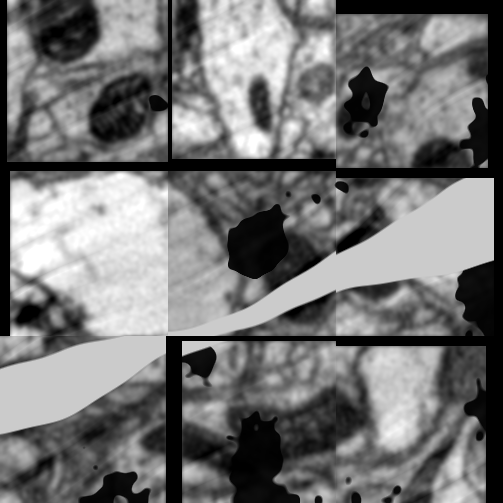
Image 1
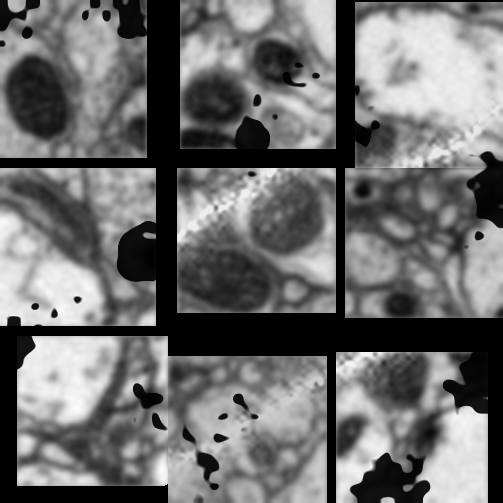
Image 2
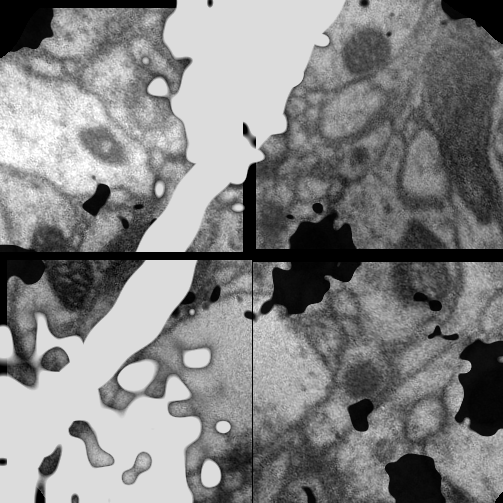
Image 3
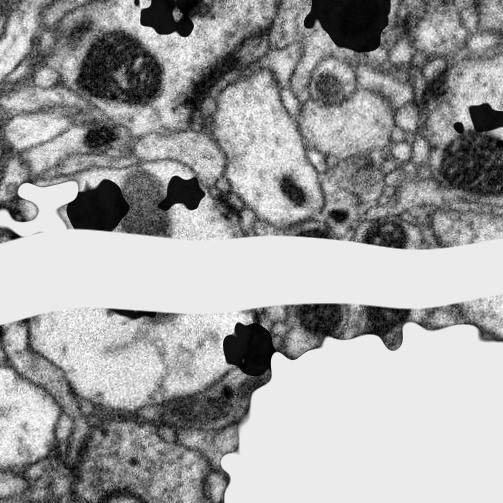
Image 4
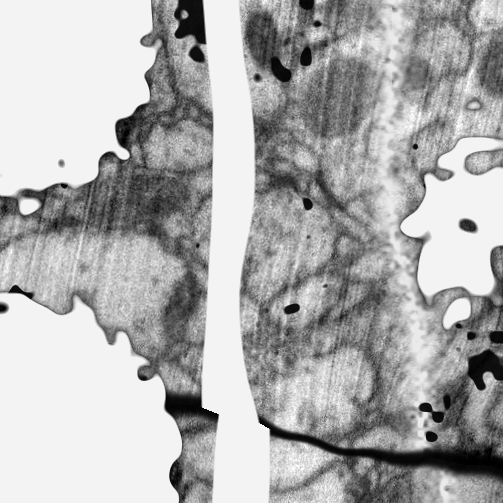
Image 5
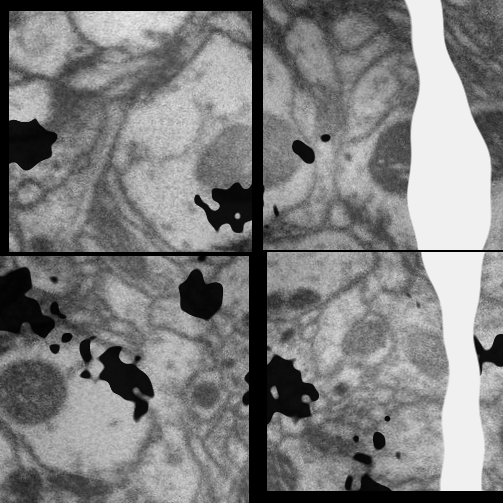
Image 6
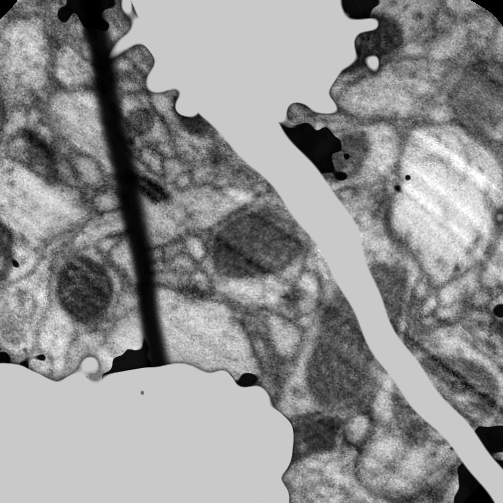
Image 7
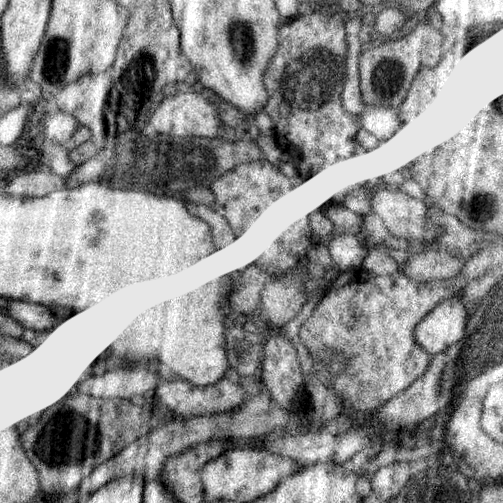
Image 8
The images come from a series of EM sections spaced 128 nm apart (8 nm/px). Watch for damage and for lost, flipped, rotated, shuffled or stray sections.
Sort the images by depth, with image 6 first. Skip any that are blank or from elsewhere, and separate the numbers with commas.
6, 4, 2, 7, 1, 3, 8, 5

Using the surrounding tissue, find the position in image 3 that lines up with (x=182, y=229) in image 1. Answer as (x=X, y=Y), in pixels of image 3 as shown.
(x=231, y=317)

